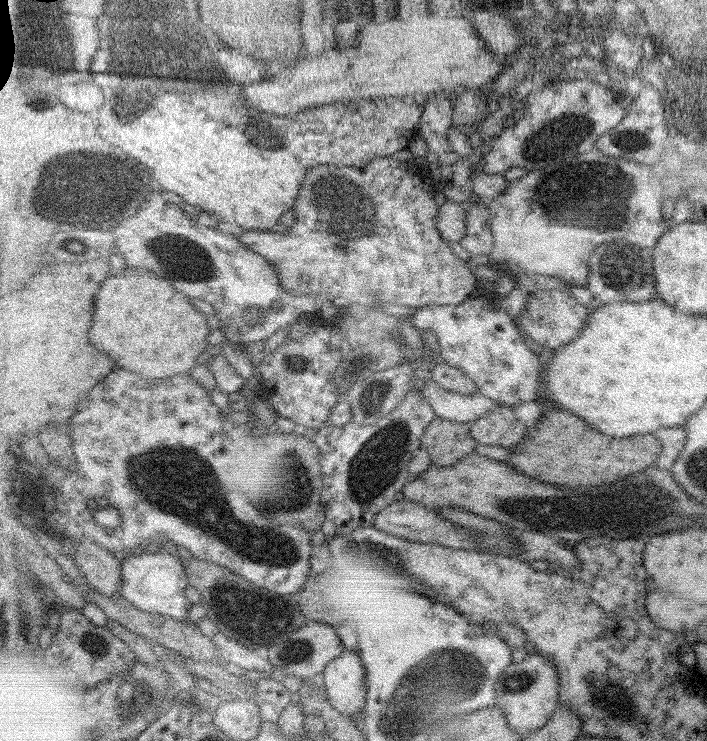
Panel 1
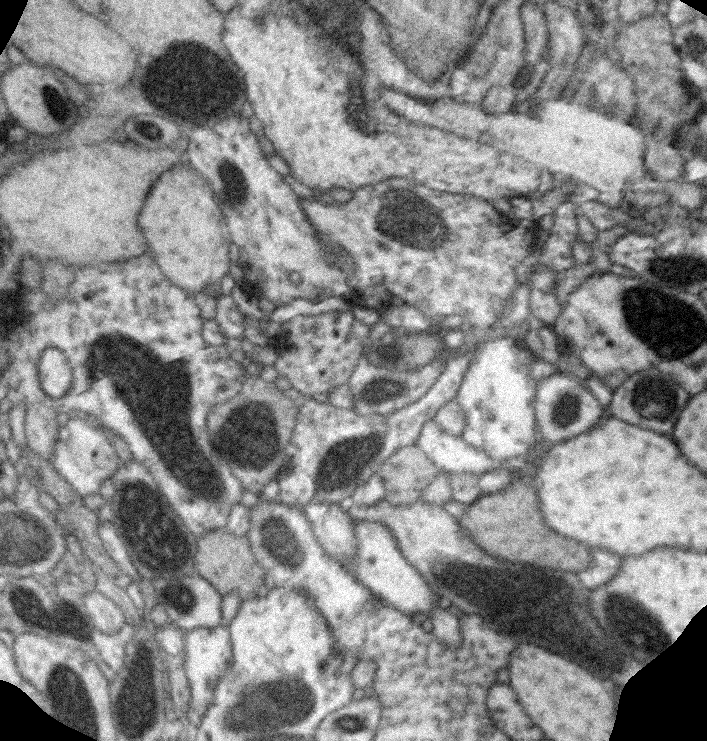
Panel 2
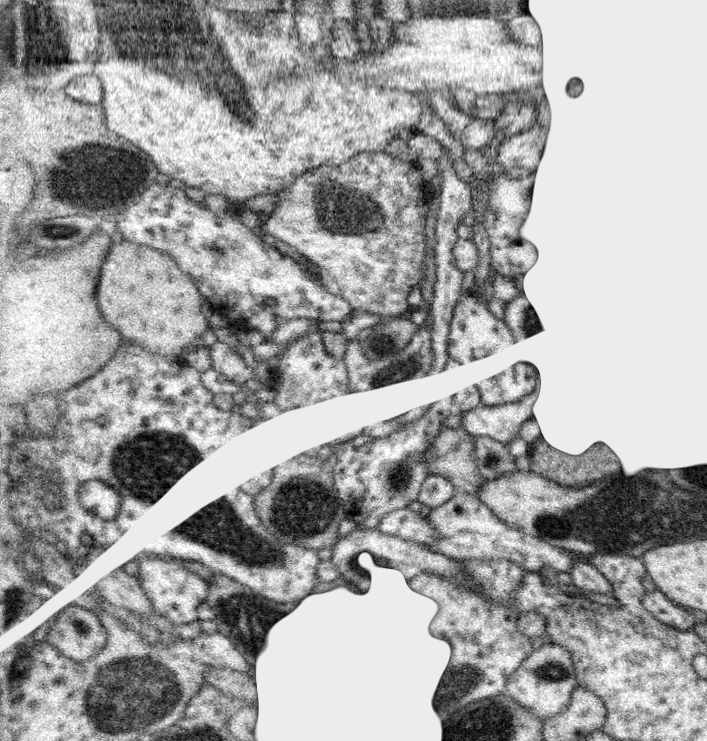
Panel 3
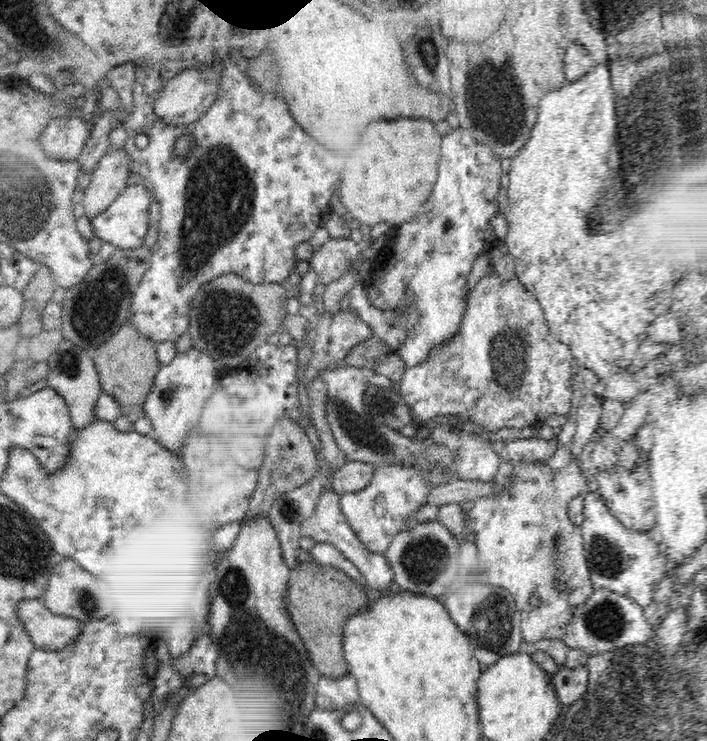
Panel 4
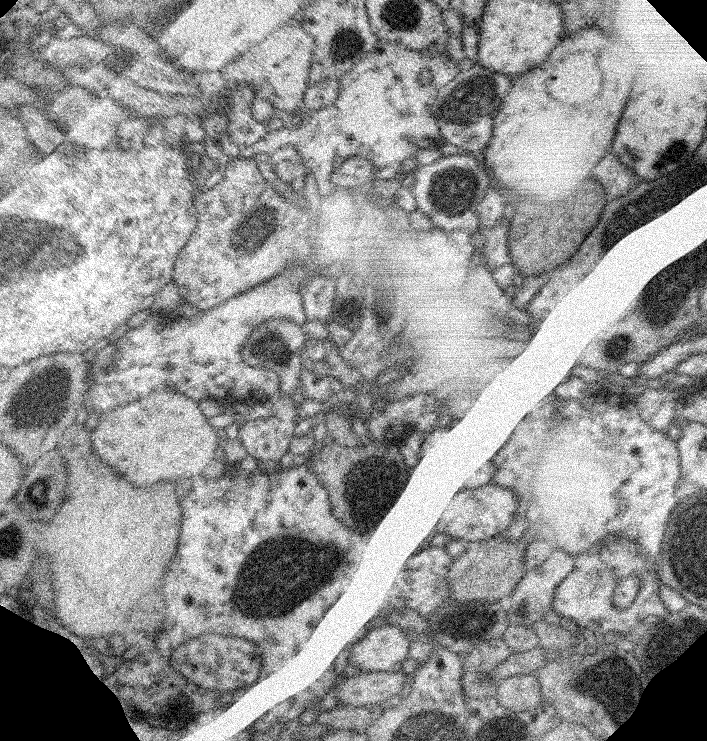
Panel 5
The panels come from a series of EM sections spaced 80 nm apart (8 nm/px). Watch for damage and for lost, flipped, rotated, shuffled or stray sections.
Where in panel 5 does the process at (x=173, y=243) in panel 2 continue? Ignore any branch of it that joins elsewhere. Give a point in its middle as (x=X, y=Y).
(x=166, y=434)

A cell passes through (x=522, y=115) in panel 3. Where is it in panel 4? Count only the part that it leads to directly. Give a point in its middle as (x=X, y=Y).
(x=627, y=495)

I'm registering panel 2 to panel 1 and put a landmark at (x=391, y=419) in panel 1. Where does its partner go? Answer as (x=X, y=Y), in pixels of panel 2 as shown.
(x=378, y=426)

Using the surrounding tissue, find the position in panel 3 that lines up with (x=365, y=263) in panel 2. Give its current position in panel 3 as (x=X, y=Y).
(x=321, y=265)

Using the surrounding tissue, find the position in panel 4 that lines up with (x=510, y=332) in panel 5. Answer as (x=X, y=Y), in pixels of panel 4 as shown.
(x=268, y=524)

